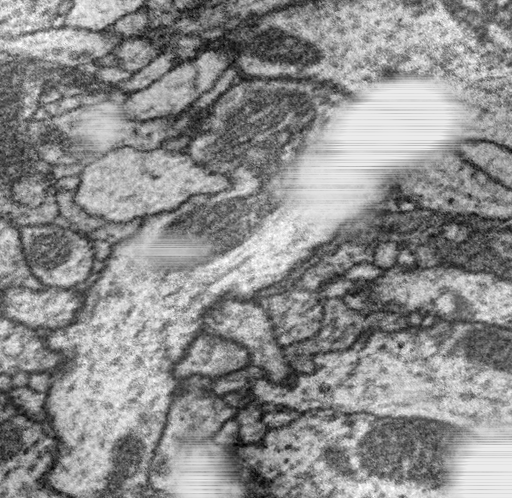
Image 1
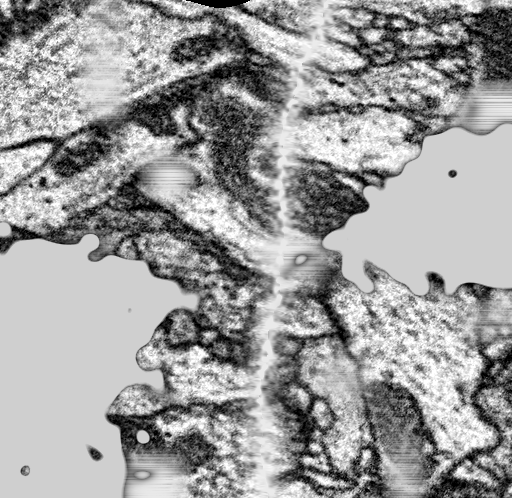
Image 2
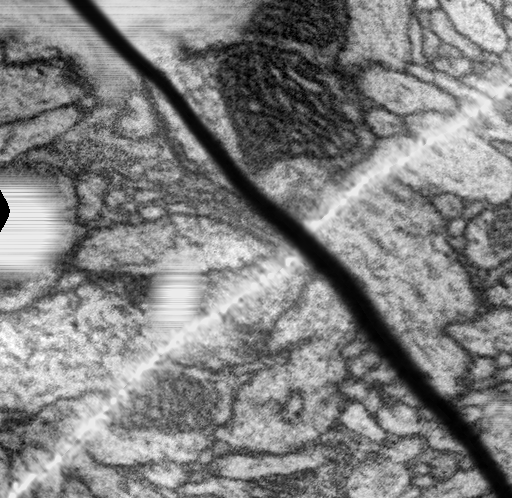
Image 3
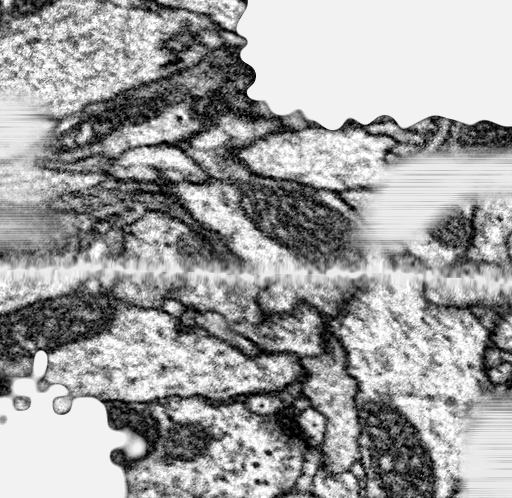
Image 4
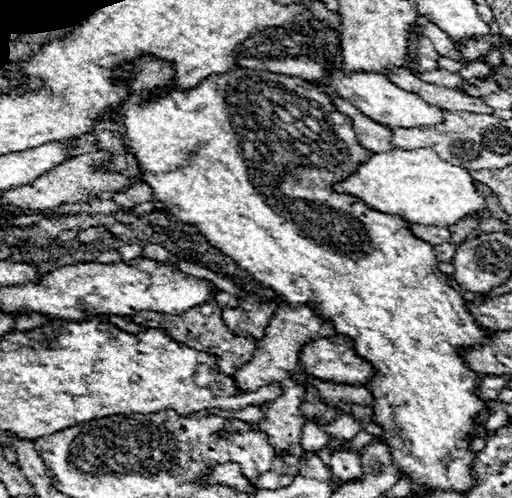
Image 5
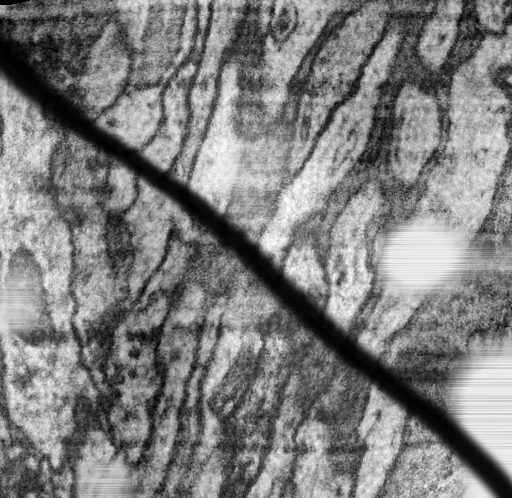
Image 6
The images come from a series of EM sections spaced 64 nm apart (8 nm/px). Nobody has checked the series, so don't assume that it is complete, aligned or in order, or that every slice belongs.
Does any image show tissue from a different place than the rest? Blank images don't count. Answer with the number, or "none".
6

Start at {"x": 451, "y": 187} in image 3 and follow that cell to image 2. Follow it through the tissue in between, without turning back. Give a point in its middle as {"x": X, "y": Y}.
{"x": 377, "y": 141}

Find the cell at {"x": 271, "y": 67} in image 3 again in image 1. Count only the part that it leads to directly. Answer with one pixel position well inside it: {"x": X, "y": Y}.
{"x": 278, "y": 141}

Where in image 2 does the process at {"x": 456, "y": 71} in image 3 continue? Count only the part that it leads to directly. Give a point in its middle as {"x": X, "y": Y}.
{"x": 373, "y": 36}

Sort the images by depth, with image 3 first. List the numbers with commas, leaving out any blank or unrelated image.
3, 5, 1, 2, 4

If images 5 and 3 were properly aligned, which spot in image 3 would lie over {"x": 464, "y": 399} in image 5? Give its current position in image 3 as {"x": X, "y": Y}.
{"x": 465, "y": 378}

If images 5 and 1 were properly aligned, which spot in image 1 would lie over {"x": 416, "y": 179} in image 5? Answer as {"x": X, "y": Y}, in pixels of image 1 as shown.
{"x": 127, "y": 179}

